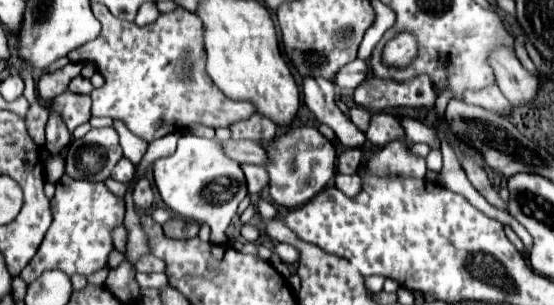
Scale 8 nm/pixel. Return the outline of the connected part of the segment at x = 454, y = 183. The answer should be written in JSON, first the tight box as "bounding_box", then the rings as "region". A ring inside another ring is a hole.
{"bounding_box":[436,132,532,250],"region":[[[438,132],[438,136],[440,136],[440,140],[442,140],[444,166],[442,166],[442,170],[438,172],[436,182],[438,182],[440,186],[452,190],[452,192],[462,194],[472,206],[476,206],[476,208],[478,208],[480,212],[484,212],[486,216],[496,218],[496,220],[500,220],[502,224],[512,226],[512,230],[514,230],[514,232],[520,236],[520,240],[524,242],[524,248],[530,250],[530,248],[532,248],[532,236],[530,236],[530,234],[528,234],[528,232],[526,232],[526,230],[524,230],[524,228],[508,214],[508,210],[500,210],[500,208],[496,208],[496,206],[490,206],[488,200],[482,198],[482,194],[480,194],[474,186],[470,186],[470,180],[466,178],[464,168],[460,166],[460,162],[458,162],[458,158],[456,158],[454,150],[452,150],[450,144],[446,142],[446,134],[444,134],[444,132]]]}

